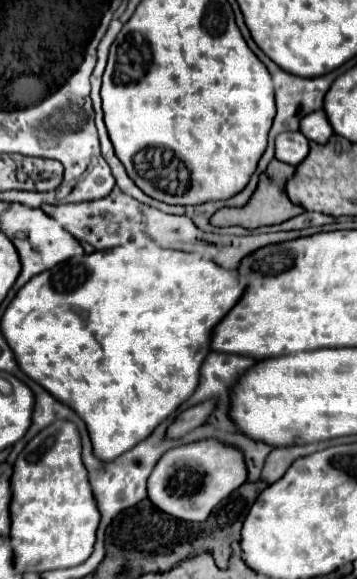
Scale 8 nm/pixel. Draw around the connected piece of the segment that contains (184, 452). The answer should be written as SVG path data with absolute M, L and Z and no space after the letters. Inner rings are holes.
M201 439L167 451L147 481L151 503L183 521L205 521L213 507L247 481L243 451L217 439Z

